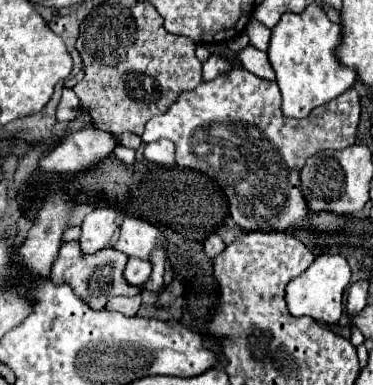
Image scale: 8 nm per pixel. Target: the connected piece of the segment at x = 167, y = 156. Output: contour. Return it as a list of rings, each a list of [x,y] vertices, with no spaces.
[[[157,140],[145,144],[145,158],[155,164],[173,166],[175,164],[173,156],[175,156],[175,144],[171,140]]]

